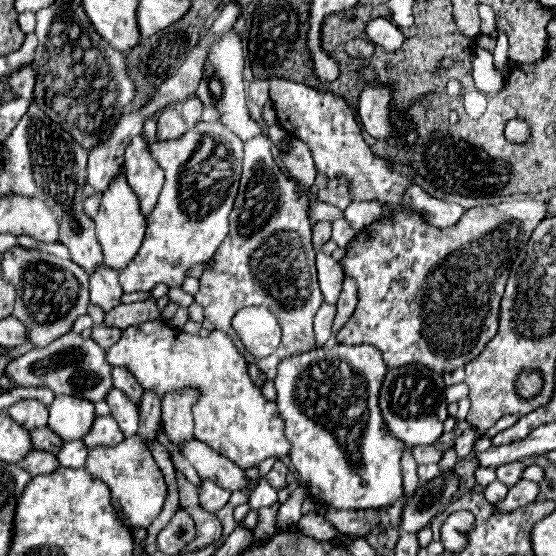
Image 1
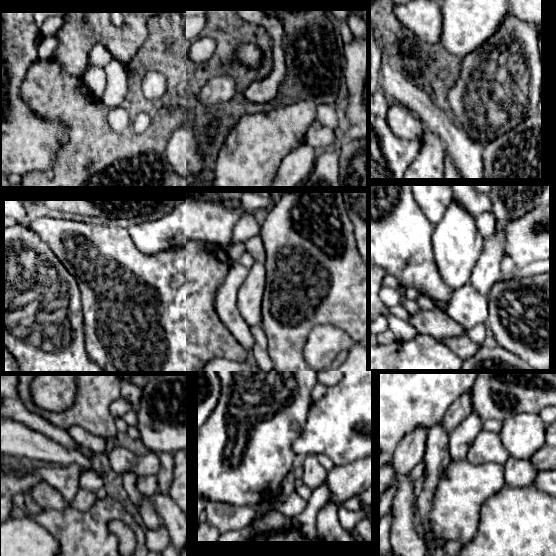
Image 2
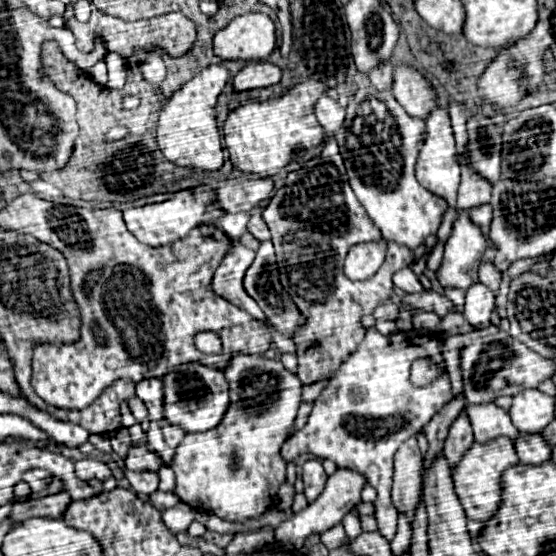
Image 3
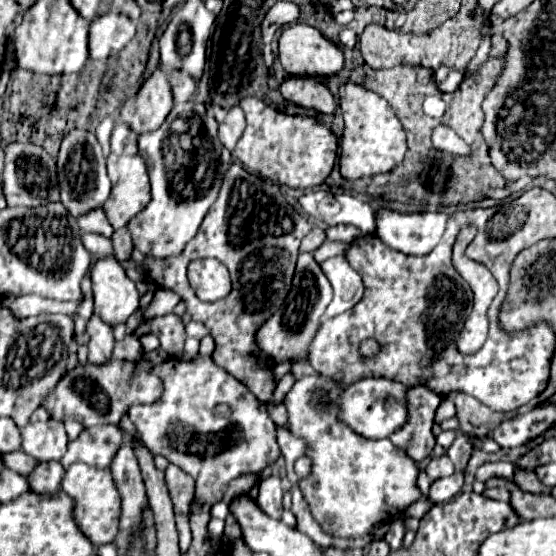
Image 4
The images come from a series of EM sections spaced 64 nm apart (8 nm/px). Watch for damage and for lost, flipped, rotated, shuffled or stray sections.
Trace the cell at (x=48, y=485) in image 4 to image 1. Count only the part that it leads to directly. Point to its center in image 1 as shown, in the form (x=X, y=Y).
(x=75, y=454)

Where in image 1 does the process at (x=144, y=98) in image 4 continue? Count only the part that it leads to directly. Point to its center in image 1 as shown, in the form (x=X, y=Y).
(x=171, y=126)

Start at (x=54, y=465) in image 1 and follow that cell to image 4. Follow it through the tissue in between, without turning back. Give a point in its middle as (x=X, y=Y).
(x=9, y=486)

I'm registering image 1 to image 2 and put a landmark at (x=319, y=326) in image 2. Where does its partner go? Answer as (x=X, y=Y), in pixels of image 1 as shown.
(x=260, y=310)

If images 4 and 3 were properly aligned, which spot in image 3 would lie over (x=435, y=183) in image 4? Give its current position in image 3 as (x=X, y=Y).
(x=130, y=179)

